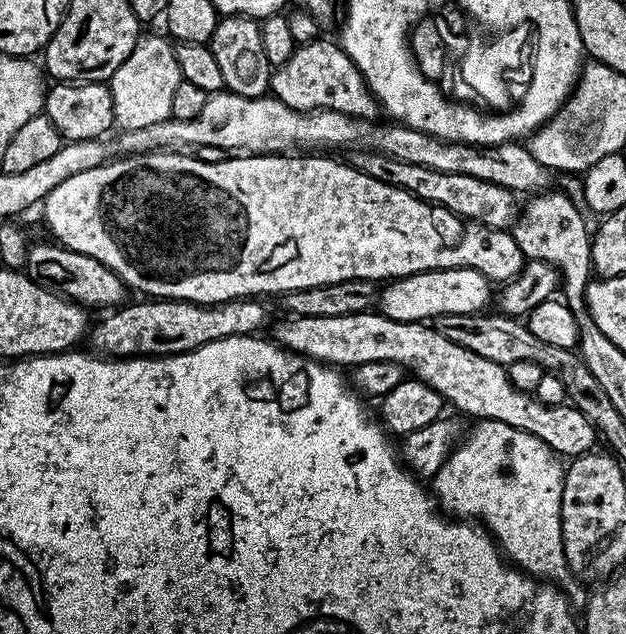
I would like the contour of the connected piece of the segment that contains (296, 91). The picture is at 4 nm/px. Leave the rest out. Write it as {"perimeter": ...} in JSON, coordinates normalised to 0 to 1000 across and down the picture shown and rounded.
{"perimeter":[[[508,60],[470,74],[465,91],[455,101],[441,103],[430,121],[430,145],[446,161],[479,177],[529,174],[564,183],[569,189],[601,191],[605,159],[596,150],[589,128],[570,107],[543,68]]]}

